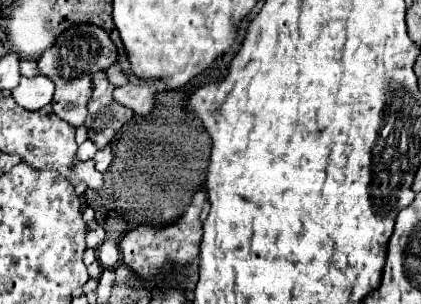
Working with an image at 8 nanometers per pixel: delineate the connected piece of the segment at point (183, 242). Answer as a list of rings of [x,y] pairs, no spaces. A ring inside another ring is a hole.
[[[197,191],[189,209],[185,211],[185,215],[165,227],[157,227],[157,225],[137,225],[135,229],[127,231],[121,241],[119,241],[119,249],[123,255],[123,263],[143,281],[151,283],[157,281],[163,267],[167,263],[171,263],[171,267],[187,267],[197,255],[199,255],[199,243],[201,243],[201,221],[199,221],[199,213],[201,207],[205,203],[207,195],[205,191]]]

